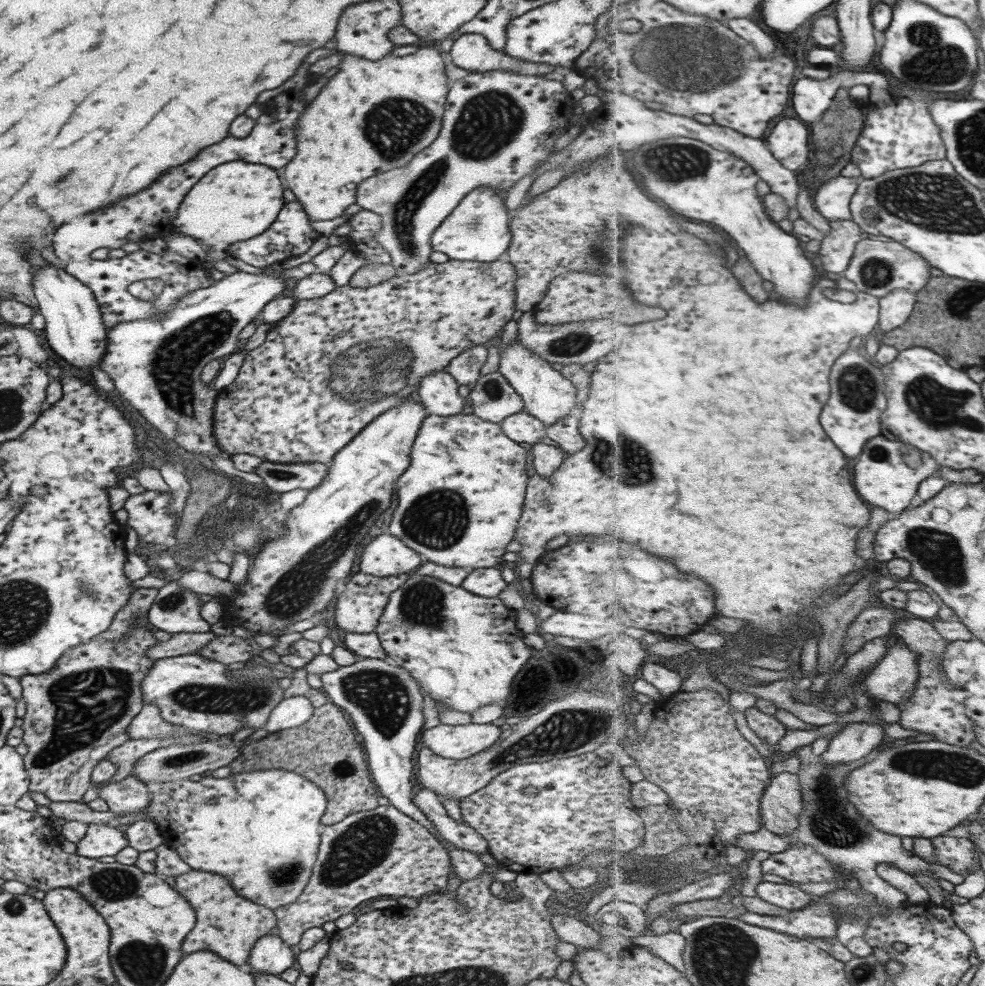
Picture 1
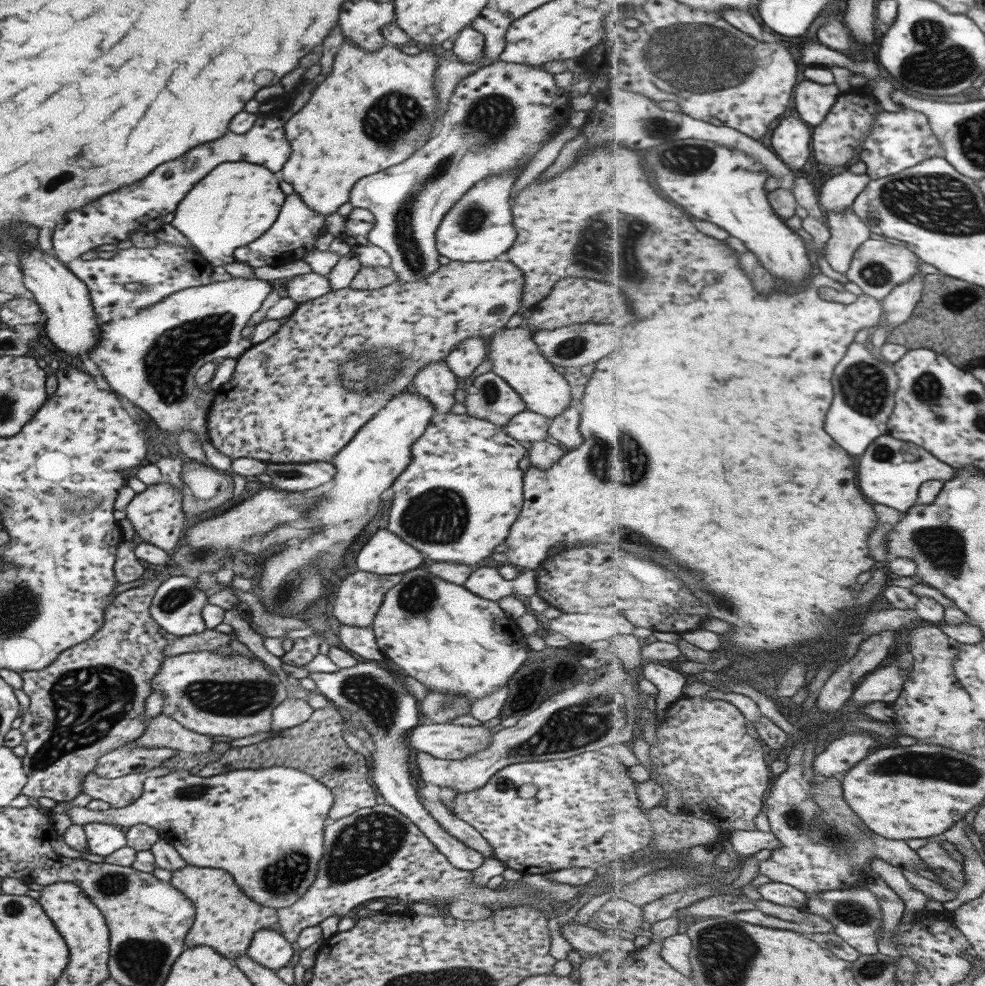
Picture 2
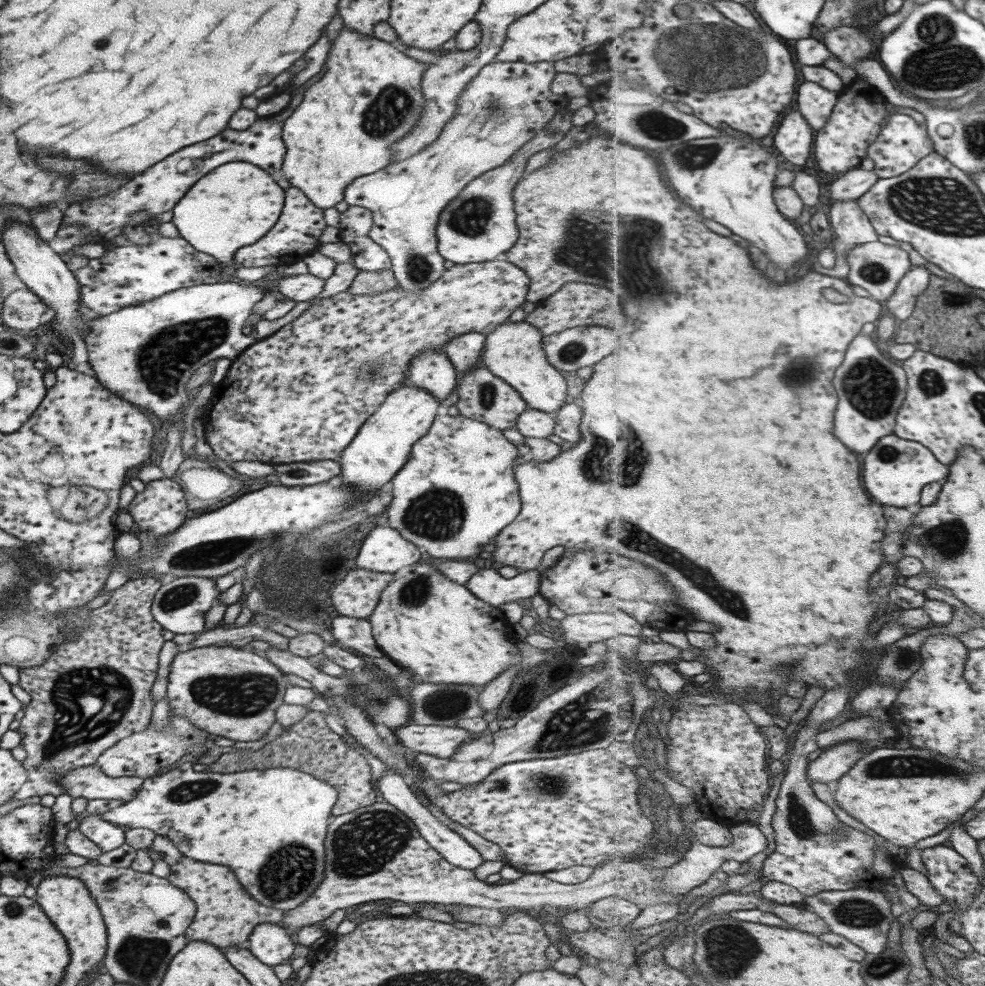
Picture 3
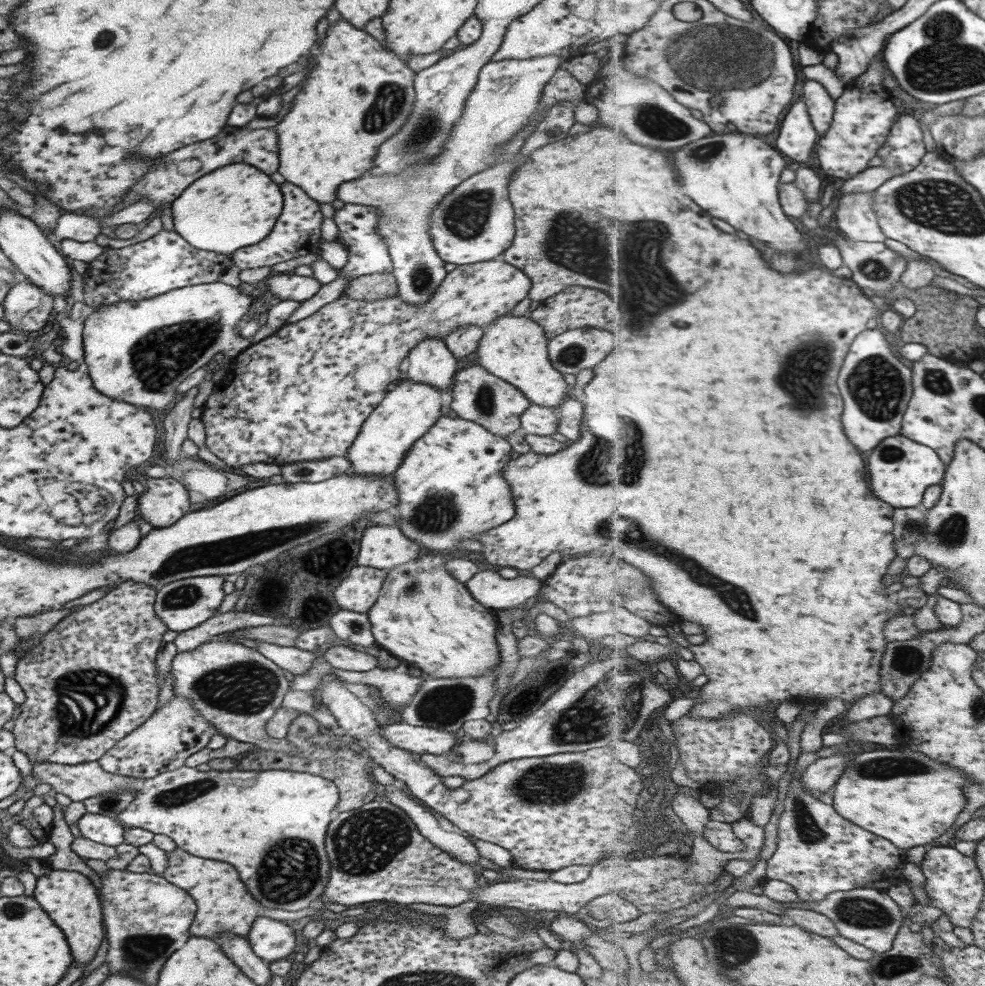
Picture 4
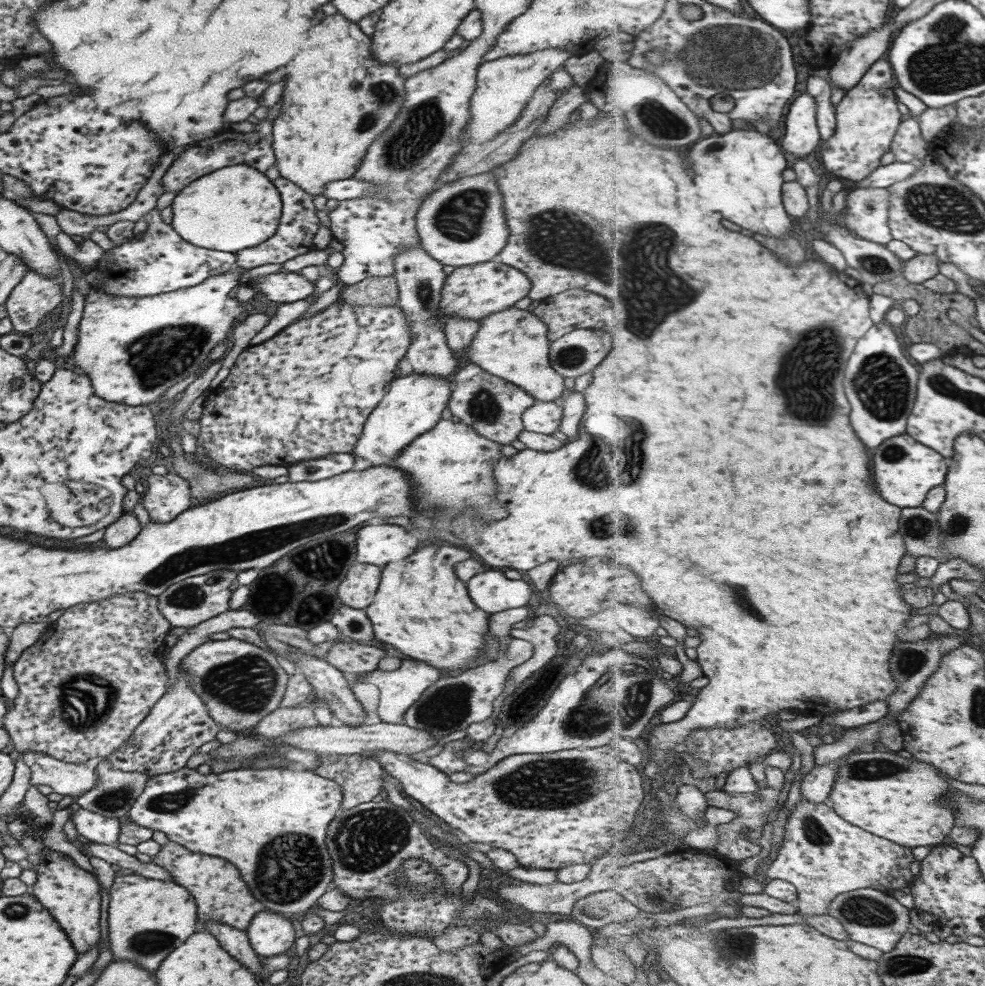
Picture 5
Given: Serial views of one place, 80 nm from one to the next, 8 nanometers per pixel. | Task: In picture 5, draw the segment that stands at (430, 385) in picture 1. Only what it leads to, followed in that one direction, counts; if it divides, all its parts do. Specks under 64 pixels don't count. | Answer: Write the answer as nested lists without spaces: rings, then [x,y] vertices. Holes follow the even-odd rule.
[[[414,244],[409,249],[401,249],[394,257],[394,273],[398,288],[396,305],[402,310],[410,330],[410,343],[404,352],[405,360],[411,364],[413,374],[447,378],[455,368],[455,358],[446,345],[444,332],[438,327],[438,302],[440,290],[446,277],[443,265],[433,260],[423,246]]]

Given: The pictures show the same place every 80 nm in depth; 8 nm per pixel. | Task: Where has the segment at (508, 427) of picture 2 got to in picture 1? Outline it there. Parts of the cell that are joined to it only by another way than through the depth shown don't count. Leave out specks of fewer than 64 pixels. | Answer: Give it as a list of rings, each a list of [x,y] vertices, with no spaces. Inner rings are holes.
[[[523,411],[511,414],[498,423],[501,432],[517,444],[525,447],[539,442],[544,436],[544,424]]]

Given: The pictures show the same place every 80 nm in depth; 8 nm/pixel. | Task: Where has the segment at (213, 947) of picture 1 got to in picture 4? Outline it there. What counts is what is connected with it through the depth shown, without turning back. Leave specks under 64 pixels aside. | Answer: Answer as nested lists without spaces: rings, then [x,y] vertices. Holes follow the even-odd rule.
[[[175,847],[171,852],[166,854],[167,866],[160,875],[171,884],[186,889],[187,894],[194,900],[197,912],[194,912],[193,924],[191,924],[191,934],[193,936],[207,936],[215,938],[215,934],[229,930],[237,934],[239,938],[246,938],[249,932],[251,922],[257,917],[267,917],[275,920],[299,920],[304,916],[316,916],[324,922],[323,935],[315,938],[318,947],[326,946],[333,941],[329,934],[331,921],[339,917],[356,916],[364,913],[364,907],[343,910],[340,913],[331,912],[328,909],[317,909],[317,903],[312,902],[307,908],[301,910],[279,910],[279,908],[267,908],[251,898],[245,885],[239,880],[237,872],[233,870],[230,864],[223,864],[216,860],[199,858]]]

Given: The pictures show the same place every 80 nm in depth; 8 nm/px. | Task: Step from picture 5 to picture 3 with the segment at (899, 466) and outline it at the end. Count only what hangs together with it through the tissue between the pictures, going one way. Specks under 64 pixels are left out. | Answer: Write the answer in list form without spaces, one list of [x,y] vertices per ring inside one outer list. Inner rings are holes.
[[[895,433],[887,438],[883,437],[879,446],[875,446],[875,450],[871,450],[865,458],[865,486],[867,490],[871,490],[871,496],[885,506],[916,509],[920,507],[923,488],[926,489],[931,482],[945,481],[950,474],[950,466],[937,460],[930,448],[895,436]]]

